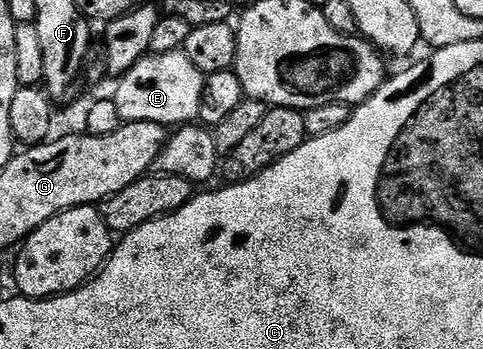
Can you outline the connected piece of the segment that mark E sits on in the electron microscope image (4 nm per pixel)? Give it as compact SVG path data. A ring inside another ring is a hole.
M183 50L146 55L125 76L119 77L120 93L115 93L114 99L121 121L158 122L165 126L193 123L200 114L205 79Z

